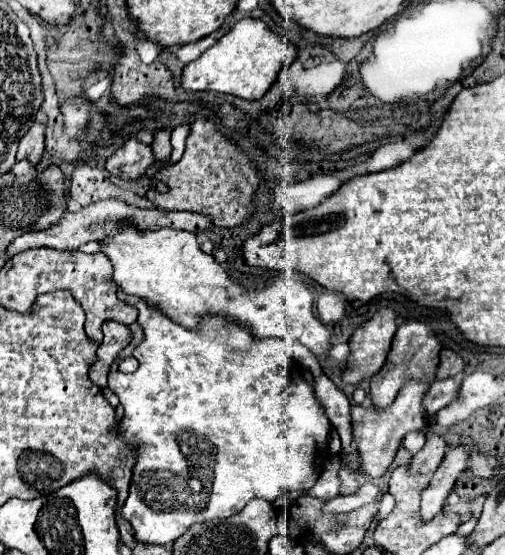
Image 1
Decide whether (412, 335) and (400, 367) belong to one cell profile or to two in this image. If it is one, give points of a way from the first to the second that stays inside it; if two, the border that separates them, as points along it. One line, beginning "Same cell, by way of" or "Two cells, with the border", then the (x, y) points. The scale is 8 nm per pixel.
Same cell, by way of (410, 351)

